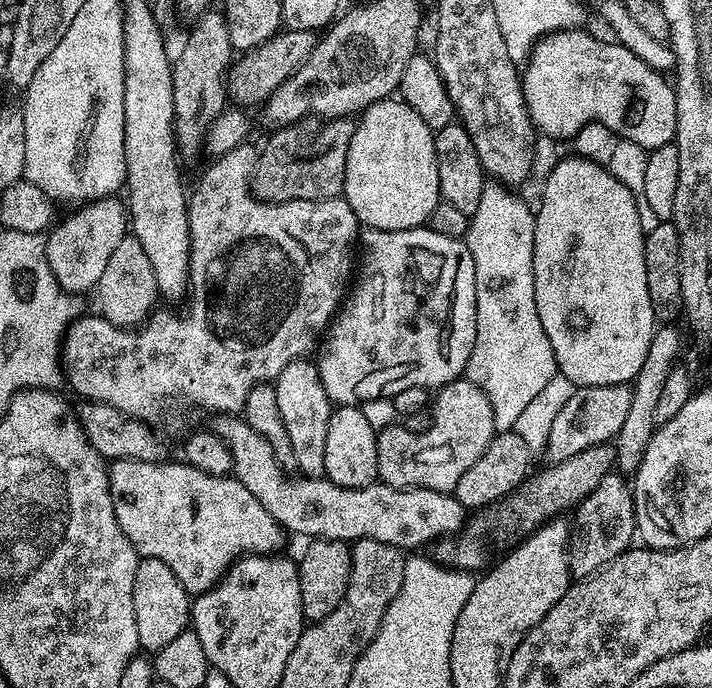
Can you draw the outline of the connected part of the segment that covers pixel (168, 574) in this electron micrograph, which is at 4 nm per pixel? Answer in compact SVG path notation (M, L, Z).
M143 557L138 566L138 574L134 574L134 622L138 622L138 642L145 653L155 654L167 646L178 634L182 634L190 624L190 597L188 591L174 578L174 570L166 566L166 562L158 562L158 558Z

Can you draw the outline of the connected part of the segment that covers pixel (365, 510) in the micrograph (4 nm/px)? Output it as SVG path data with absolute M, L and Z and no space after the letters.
M216 414L211 419L210 431L218 434L218 438L222 438L222 442L226 442L230 450L231 475L242 482L242 486L246 486L246 490L250 490L250 494L254 494L258 502L262 502L266 514L270 514L272 522L280 525L285 533L297 532L300 536L308 536L307 538L345 542L392 540L390 546L408 550L408 540L416 540L416 532L432 532L432 528L440 528L440 516L466 516L466 509L456 501L455 495L444 500L448 493L435 492L429 488L391 488L383 482L367 484L365 488L343 488L327 478L295 478L296 480L288 481L289 473L274 458L270 444L245 422L243 415Z

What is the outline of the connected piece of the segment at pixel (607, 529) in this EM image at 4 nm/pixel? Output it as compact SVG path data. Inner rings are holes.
M609 474L586 499L574 509L576 524L570 528L568 567L576 578L587 578L633 547L637 539L636 502L633 489L620 474Z

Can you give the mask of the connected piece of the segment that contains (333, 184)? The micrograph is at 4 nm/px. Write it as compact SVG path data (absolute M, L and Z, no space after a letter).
M315 118L301 120L289 128L271 133L265 148L259 149L256 169L252 171L253 196L270 204L291 200L330 200L344 191L346 150L356 129L356 120L345 118L321 122Z

